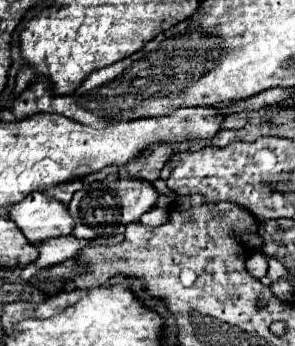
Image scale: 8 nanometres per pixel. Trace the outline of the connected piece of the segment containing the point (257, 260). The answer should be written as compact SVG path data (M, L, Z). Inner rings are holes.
M254 252L246 260L247 271L254 278L260 279L267 274L268 263L264 254L260 252Z

